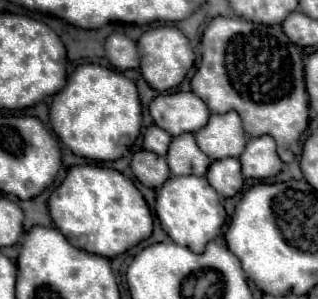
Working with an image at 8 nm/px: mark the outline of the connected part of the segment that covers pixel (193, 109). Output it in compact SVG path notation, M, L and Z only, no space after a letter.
M180 91L156 95L150 103L150 115L158 127L176 137L180 133L196 133L202 129L208 123L210 111L192 91Z

